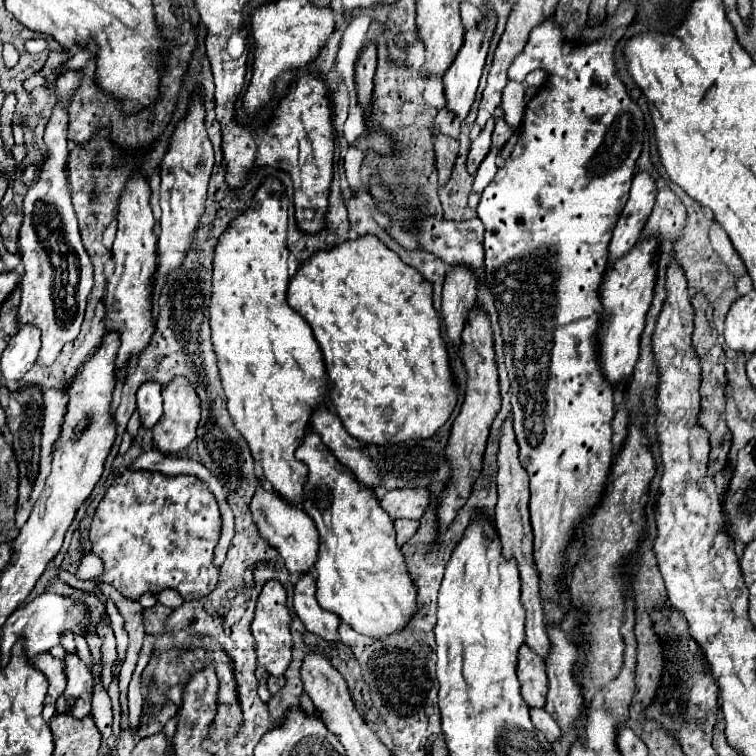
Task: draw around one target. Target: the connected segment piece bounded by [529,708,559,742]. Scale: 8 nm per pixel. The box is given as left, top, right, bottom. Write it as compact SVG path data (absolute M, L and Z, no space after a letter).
M529 708L529 712L531 712L533 724L545 734L549 742L553 742L553 738L559 738L559 726L545 708Z

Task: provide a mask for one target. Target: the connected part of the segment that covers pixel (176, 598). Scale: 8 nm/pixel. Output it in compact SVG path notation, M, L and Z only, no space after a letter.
M163 590L157 594L157 600L167 608L179 608L183 604L183 598L175 590Z

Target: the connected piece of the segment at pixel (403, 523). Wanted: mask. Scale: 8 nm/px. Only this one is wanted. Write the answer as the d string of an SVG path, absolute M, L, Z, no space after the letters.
M395 520L395 532L397 532L397 544L401 546L407 542L417 530L417 520Z

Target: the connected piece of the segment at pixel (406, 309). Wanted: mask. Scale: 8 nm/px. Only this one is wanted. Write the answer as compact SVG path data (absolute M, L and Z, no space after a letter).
M365 234L359 236L357 240L347 240L339 246L333 246L329 250L317 250L313 256L309 256L295 272L295 276L289 280L289 288L287 288L287 302L293 310L297 310L307 324L313 330L313 336L323 352L323 360L325 360L325 370L327 370L327 382L329 382L329 390L327 390L327 398L331 400L337 416L341 418L343 426L347 428L347 432L351 436L355 436L357 440L363 440L365 444L395 444L395 442L405 442L411 438L427 438L429 434L435 434L451 416L455 402L457 402L457 390L451 378L451 370L449 370L449 356L447 356L447 348L443 338L439 336L439 318L435 314L433 308L433 300L431 300L431 284L411 266L403 264L401 258L389 250L375 234Z

